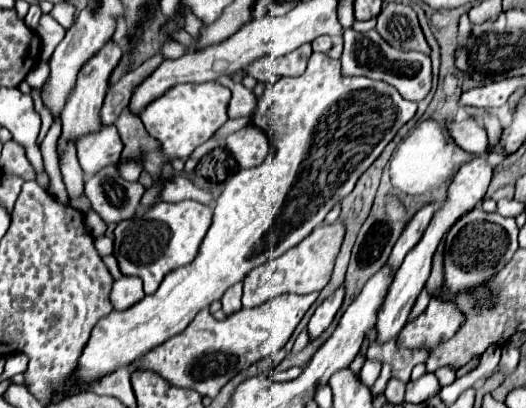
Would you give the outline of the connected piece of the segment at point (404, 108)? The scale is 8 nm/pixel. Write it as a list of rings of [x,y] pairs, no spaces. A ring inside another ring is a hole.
[[[315,52],[309,58],[307,70],[299,78],[281,78],[273,86],[268,84],[253,112],[253,124],[267,134],[275,152],[269,154],[263,164],[249,170],[239,170],[225,182],[225,190],[217,198],[213,224],[191,264],[169,272],[155,294],[145,296],[129,310],[111,312],[95,324],[79,358],[79,382],[91,384],[183,332],[199,310],[207,308],[213,300],[219,300],[223,292],[235,282],[241,282],[249,270],[285,254],[305,236],[309,236],[313,228],[325,220],[327,212],[353,190],[357,178],[377,160],[397,130],[415,116],[415,110],[417,104],[403,100],[393,86],[365,76],[347,78],[341,74],[339,60],[331,60],[321,52]]]

